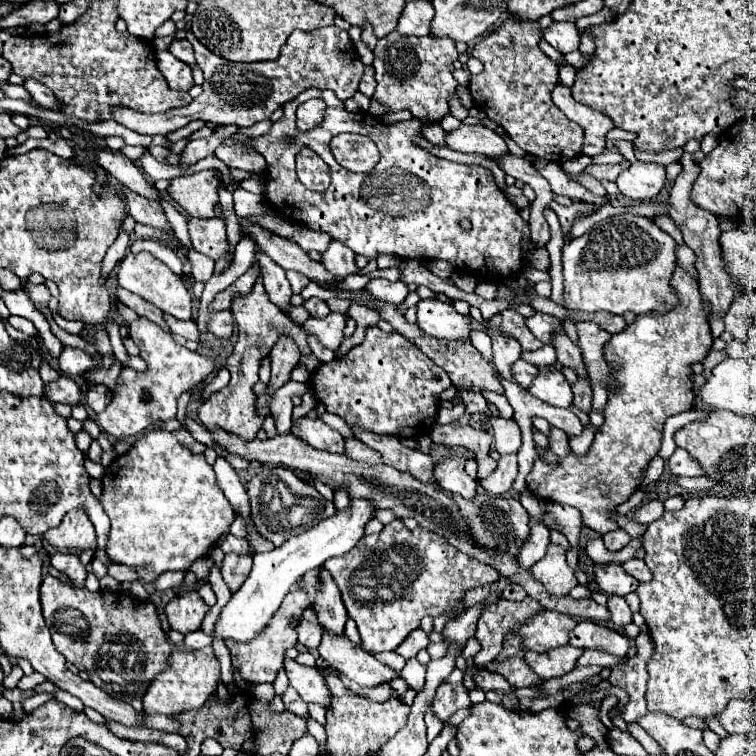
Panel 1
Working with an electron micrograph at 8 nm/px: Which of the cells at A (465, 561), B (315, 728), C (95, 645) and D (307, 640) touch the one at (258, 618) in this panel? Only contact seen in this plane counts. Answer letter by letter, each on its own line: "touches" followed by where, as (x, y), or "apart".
A: touches (343, 553)
B: apart
C: apart
D: apart

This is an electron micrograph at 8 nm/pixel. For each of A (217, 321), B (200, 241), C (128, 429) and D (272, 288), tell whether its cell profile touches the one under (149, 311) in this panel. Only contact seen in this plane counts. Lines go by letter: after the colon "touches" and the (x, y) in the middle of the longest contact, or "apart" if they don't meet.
A: apart
B: apart
C: touches (153, 321)
D: apart

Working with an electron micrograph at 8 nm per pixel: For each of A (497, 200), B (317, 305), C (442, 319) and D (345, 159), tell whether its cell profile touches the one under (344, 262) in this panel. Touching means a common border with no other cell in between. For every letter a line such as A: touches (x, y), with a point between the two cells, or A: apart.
A: touches (345, 245)
B: apart
C: apart
D: apart

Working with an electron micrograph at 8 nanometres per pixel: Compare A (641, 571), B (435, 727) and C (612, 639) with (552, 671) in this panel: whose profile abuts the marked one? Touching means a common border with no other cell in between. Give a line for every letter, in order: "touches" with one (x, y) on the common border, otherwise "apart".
A: apart
B: apart
C: touches (574, 646)

